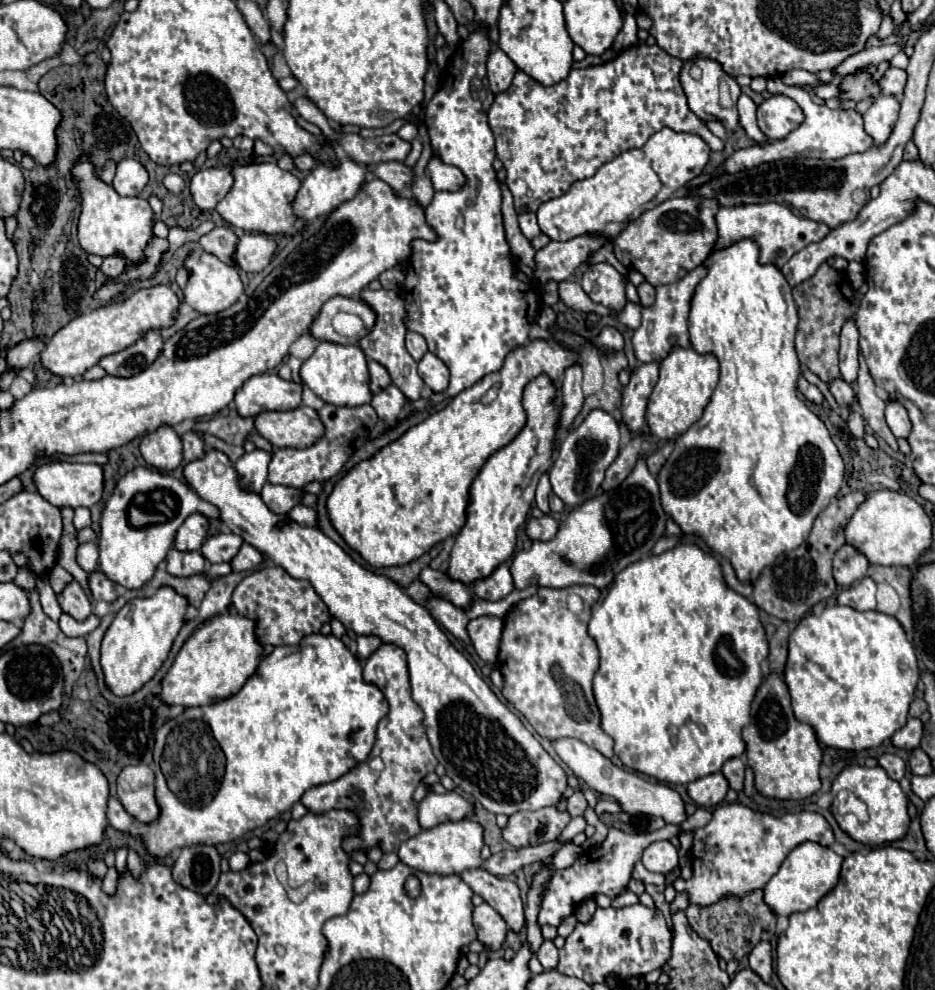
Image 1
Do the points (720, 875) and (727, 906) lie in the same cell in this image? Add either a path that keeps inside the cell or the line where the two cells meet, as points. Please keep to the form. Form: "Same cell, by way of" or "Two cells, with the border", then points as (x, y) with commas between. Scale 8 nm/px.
Two cells, with the border (691, 904), (712, 905), (712, 903), (720, 901), (726, 895), (743, 897), (745, 894), (751, 893), (756, 889), (763, 889)

